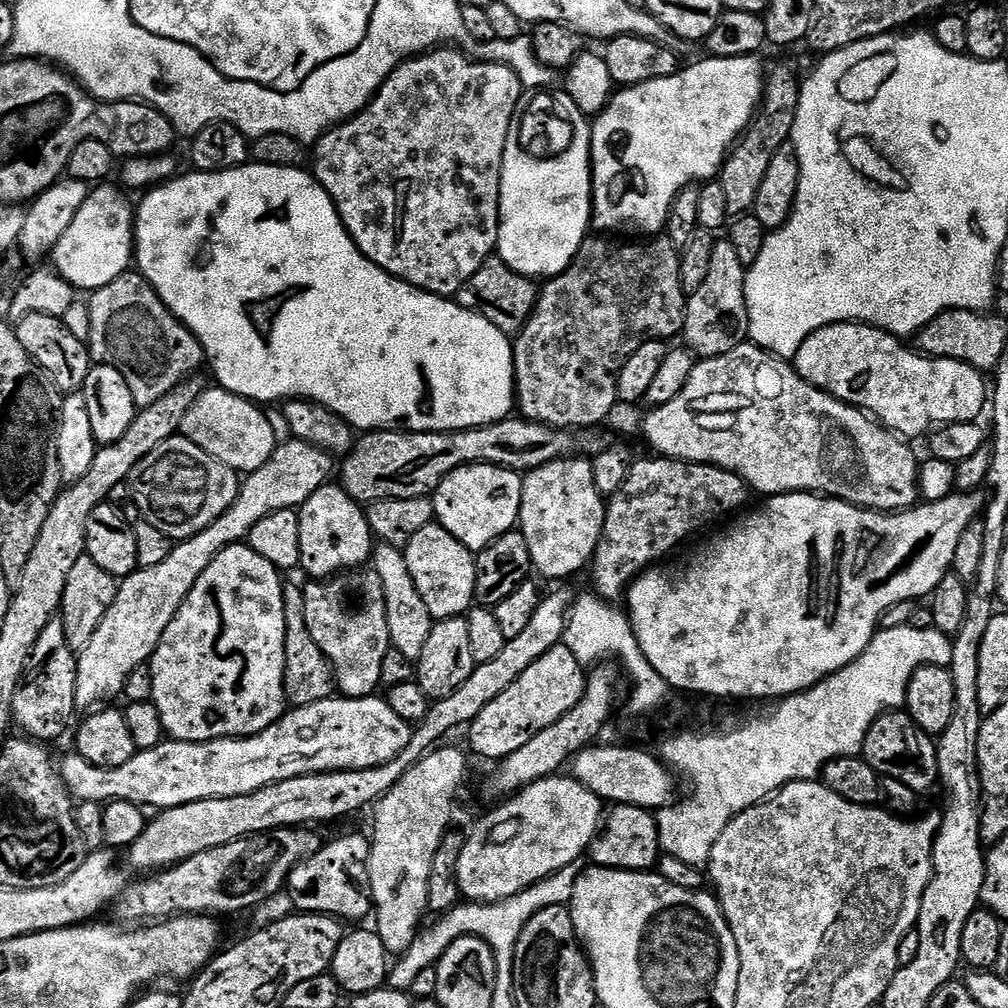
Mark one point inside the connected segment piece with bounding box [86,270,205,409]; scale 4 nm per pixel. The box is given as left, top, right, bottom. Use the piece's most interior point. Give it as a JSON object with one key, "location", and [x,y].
{"location":[131,329]}

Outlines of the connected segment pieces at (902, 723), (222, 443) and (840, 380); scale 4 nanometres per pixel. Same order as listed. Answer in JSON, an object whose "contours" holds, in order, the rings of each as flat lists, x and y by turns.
{"contours":[[[904,710,884,712,872,723,864,739,862,759,881,777,898,778,898,782,906,782,906,786,918,794,937,787,940,778,936,740,923,732]],[[219,386,205,387,194,406,186,410,179,435,202,446,206,454,234,469,237,474,247,474,258,470,258,466,266,466,278,443,274,426,270,426,268,413,261,405]],[[849,322,847,324,831,324,822,330,814,330,794,357,797,374,815,388,829,392,834,398,852,404,868,413,889,432,895,432,901,438,908,436,924,436,946,424,976,422,986,412,985,377,977,368,963,364,957,360,943,360,933,356,925,356,919,351,907,348,905,341,899,336,891,336,882,328,874,328,871,324]]]}

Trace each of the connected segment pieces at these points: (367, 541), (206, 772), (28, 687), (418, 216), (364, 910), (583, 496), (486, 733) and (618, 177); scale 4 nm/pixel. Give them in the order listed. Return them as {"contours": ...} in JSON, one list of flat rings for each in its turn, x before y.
{"contours":[[[329,482,323,484,310,498,298,509,300,525,298,526,298,542,302,545,300,551,301,573,305,572,308,578,331,578,339,573,355,570,367,565,372,558,374,537,370,530,367,511,357,501,346,494,346,490,339,483]],[[379,695,363,696,360,700,351,698,329,698,327,700,319,700,313,704,302,704,285,711,280,719,275,720,270,727,262,730,253,736,226,736,222,740,211,740,210,742,182,742,181,740,165,739,163,744,154,746,153,748,145,748,137,751,135,756,130,758,130,762,126,762,126,766,114,766,113,768,103,768,102,766,94,766,90,762,86,762,86,758,82,758,78,754,71,754,63,761,59,761,60,777,66,782,66,786,72,791,73,797,77,801,87,802,89,804,103,805,105,802,125,800,127,803,134,803,139,806,147,806,156,808,152,810,163,810,165,808,177,808,178,806,186,806,190,802,198,802,199,800,209,800,210,798,234,798,242,794,254,794,254,790,262,790,262,786,270,786,274,782,282,782,286,778,298,778,302,774,314,774,315,772,345,772,346,770,366,770,374,766,382,766,389,764,398,753,406,746,406,742,410,742,412,737,412,728,402,722,402,718,398,718,398,714,394,714,394,710,390,710,387,699,381,698]],[[59,618,51,620,42,630,28,659,28,668,20,689,16,691,12,718,15,727,20,727,25,737,41,742,53,742,68,727,71,729,72,715,78,712,76,707,76,661,77,653,66,642,66,630]],[[441,46,398,65,372,97,372,101,357,116,351,116,344,123,329,128,316,141,310,156,311,164,313,163,310,164,310,171,328,191,328,197,334,202,345,230,352,235,352,241,359,246,367,260,415,288,433,292,435,296,452,298,460,293,465,282,478,274,486,261,493,259,500,233,500,175,504,165,506,138,510,134,510,126,517,119,516,107,520,104,520,95,520,79,514,70,504,64,486,64,465,54,456,46]],[[340,836,337,840,321,843,319,850,310,858,306,858,288,875,286,896,292,899,297,913,315,914,318,916,334,916,341,922,348,920,364,920,373,915,372,891,370,890,370,874,368,873,368,846,370,840,364,836]],[[591,459,546,462,523,477,518,530,530,546,533,569,548,580,564,580,589,567,604,529,605,497,594,486]],[[552,648,542,654,542,658,538,658,538,662,534,662,534,666,530,666,530,670,526,670,526,674,522,674,514,686,510,686,510,690,498,694,498,698,494,698,494,702,490,702,490,706,486,706,486,710,482,710,482,714,467,725,468,744,484,760,504,760,514,754,514,750,522,750,522,746,526,746,534,734,546,730,546,726,558,722,562,714,574,710,585,687,585,665,574,658,568,648]],[[759,55,754,56,739,56,738,58,718,58,717,56,711,58,703,58,704,60,700,60,697,64,692,64,689,66,681,67,679,72,676,72,670,78,654,78,650,82,642,82,641,84,635,84,634,86,630,86,629,88,620,88,619,91,613,95,612,100,604,107,603,112,600,113,599,116,595,117,591,121,592,126,592,224,595,225,601,233,604,234,612,234,608,232,645,232,643,235,648,238,655,237,657,234,663,233,665,229,668,227,668,216,672,213,672,203,676,201,676,195,682,189,687,188,689,186,695,185,697,182,708,182,713,178,719,177,721,168,724,167,725,160,728,159,728,153,732,151,737,140,743,136,744,132,748,128,748,125,752,123,756,118,757,111,763,101,764,98,764,90,766,87,766,67,764,68,764,64,760,61,761,57]]]}

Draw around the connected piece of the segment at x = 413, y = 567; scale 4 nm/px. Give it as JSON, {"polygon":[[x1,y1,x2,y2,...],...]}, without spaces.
{"polygon":[[433,522,418,530,402,551,410,578,414,578,414,586,418,586,418,594,422,594,422,602,426,602,426,610,430,610,433,621,464,616,473,607,476,558,465,544,454,538,454,534]]}

